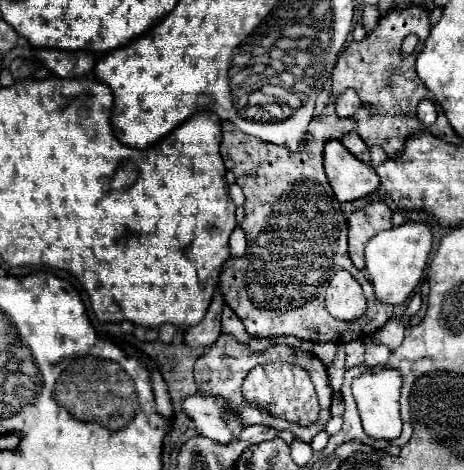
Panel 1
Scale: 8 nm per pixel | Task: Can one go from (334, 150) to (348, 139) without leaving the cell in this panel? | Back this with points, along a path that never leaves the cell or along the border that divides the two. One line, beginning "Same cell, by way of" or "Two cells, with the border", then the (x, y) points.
Two cells, with the border (340, 139), (341, 144), (355, 158), (361, 160), (363, 164), (370, 165)

